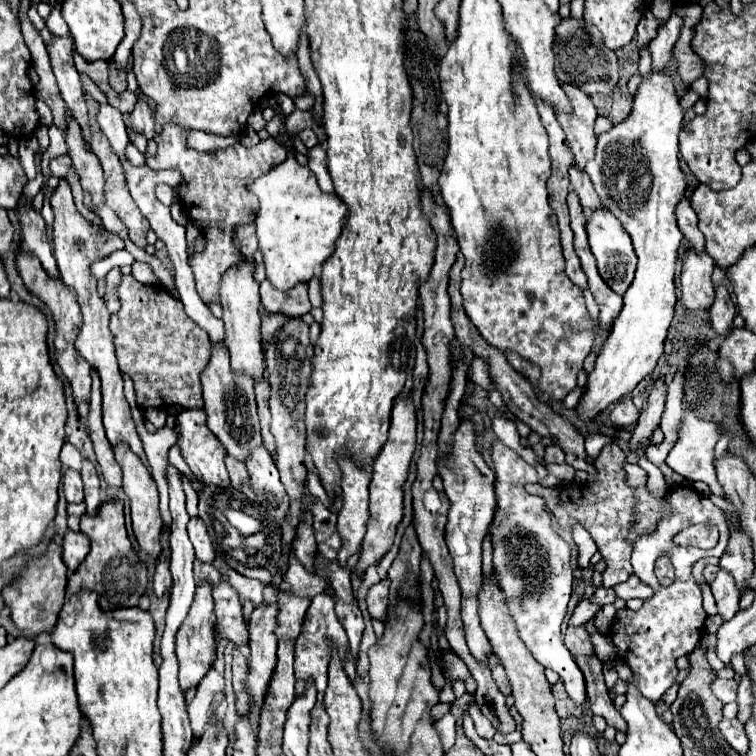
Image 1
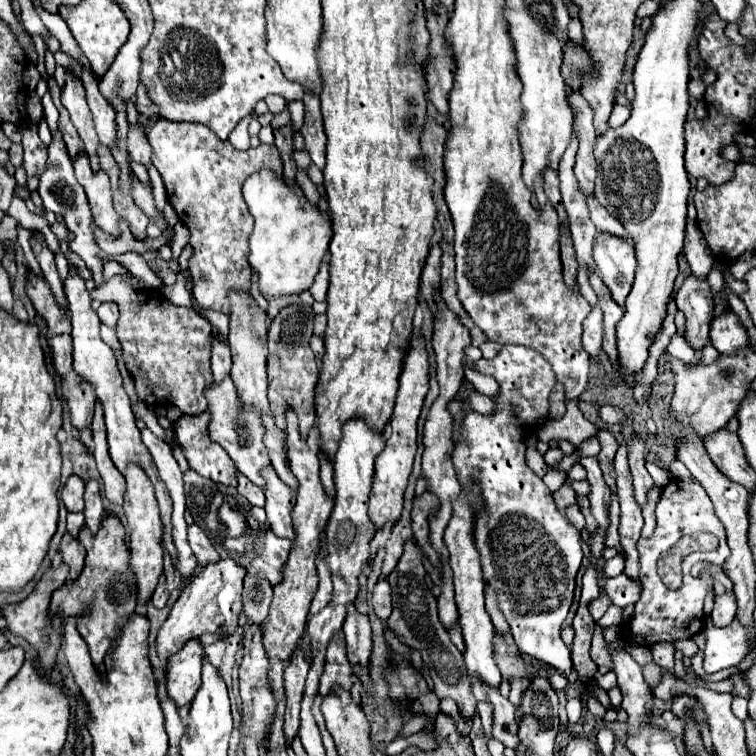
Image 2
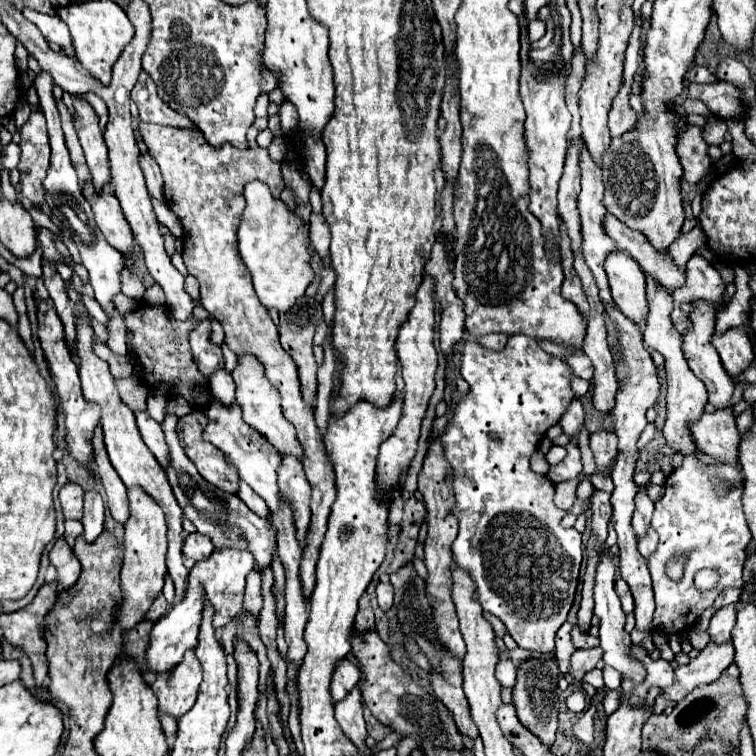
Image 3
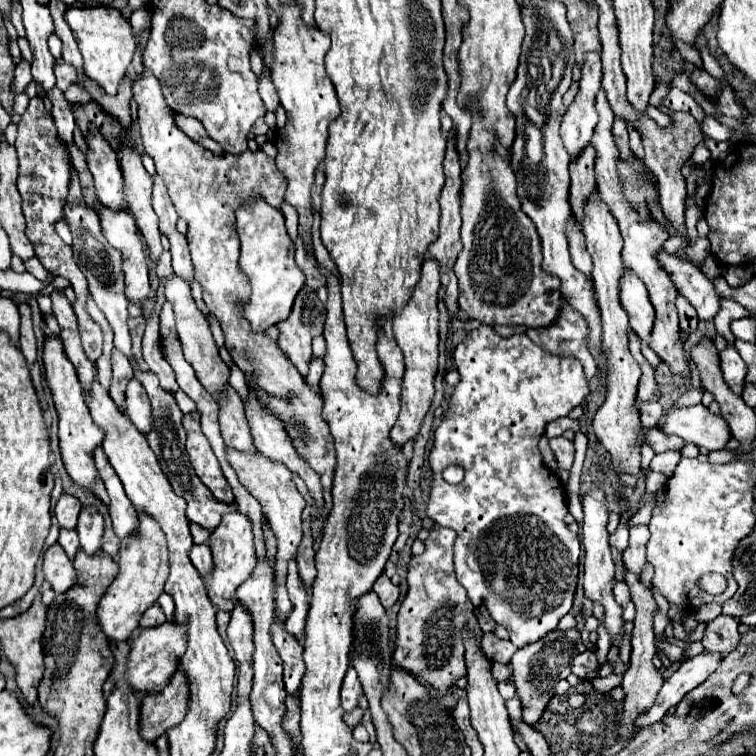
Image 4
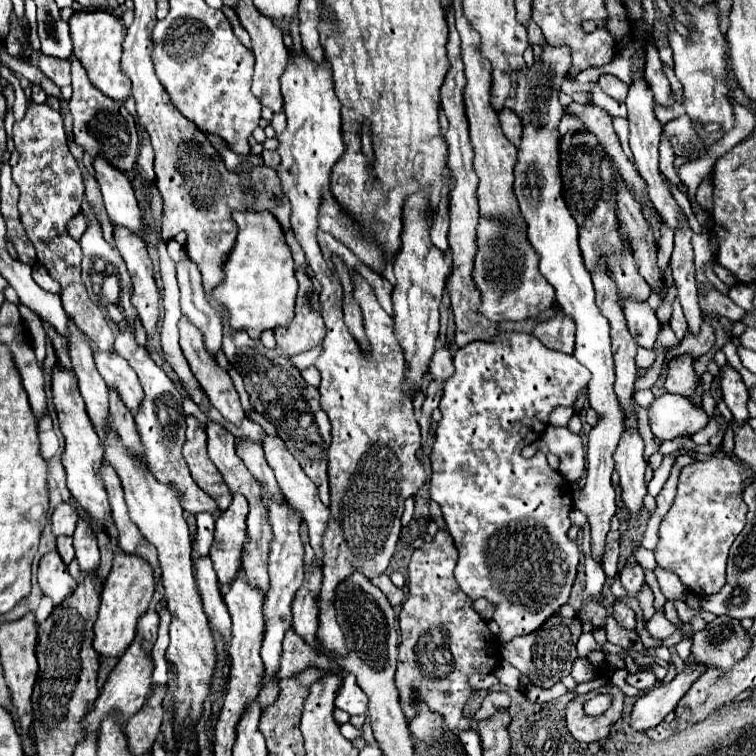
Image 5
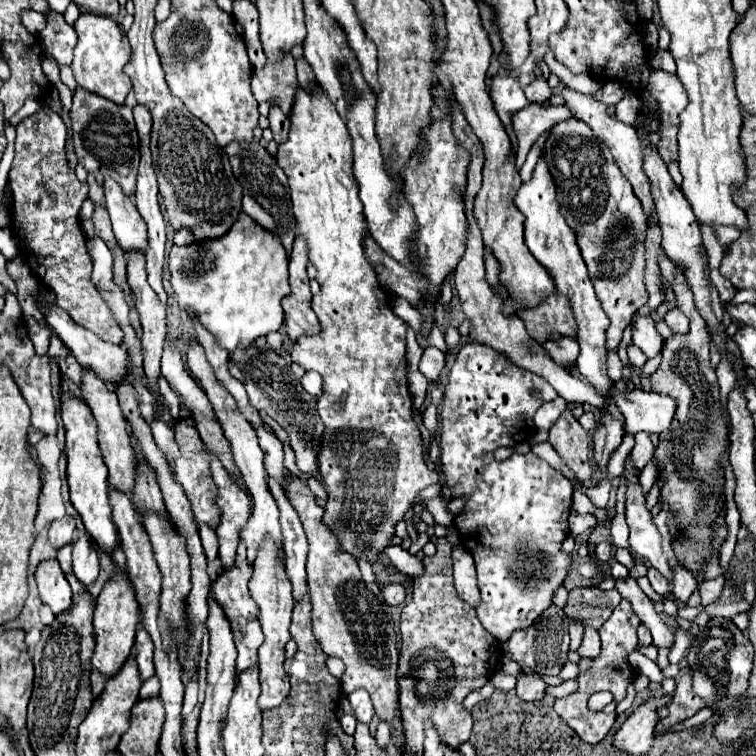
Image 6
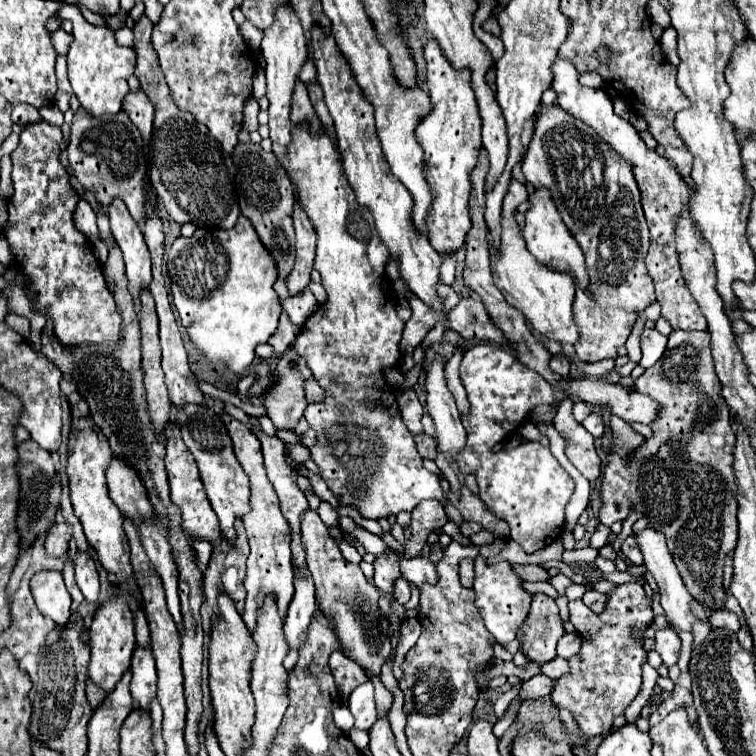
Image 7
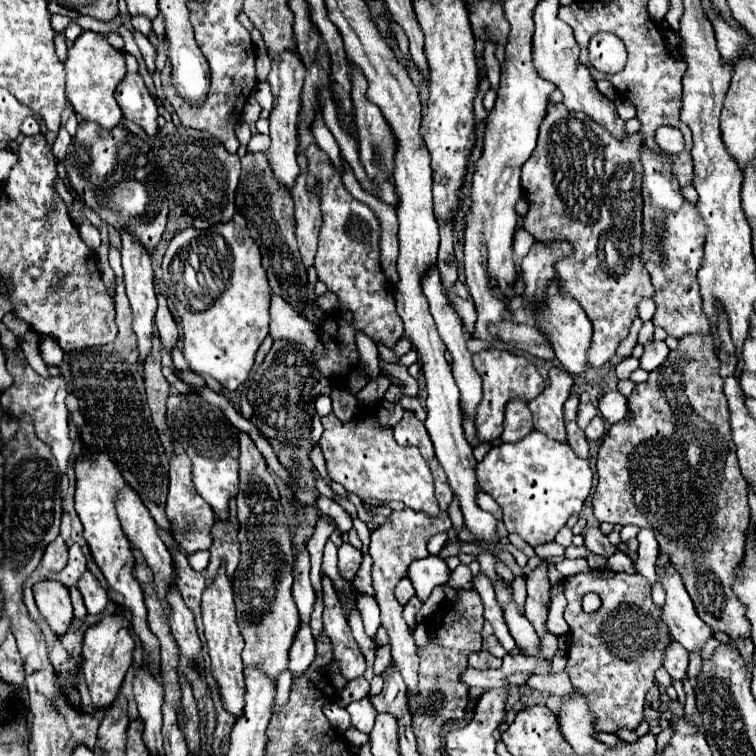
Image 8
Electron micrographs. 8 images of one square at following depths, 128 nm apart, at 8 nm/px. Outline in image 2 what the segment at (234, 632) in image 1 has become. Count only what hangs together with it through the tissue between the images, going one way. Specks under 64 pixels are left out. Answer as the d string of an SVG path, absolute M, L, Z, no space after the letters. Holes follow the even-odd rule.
M232 558L208 564L202 574L192 578L192 582L182 590L180 598L176 600L168 620L162 624L158 638L156 638L156 650L162 660L168 660L174 652L178 652L188 640L200 638L202 644L212 644L220 638L226 638L234 634L238 626L238 616L242 612L242 580L246 576L246 570L238 566Z

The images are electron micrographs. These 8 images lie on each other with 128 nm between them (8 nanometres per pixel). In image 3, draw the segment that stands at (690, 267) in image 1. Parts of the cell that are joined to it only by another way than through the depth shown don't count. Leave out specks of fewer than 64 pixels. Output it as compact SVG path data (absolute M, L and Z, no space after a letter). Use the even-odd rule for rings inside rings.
M696 300L696 302L692 302L692 312L688 314L688 320L690 320L690 328L682 336L684 358L686 358L686 362L690 366L690 370L706 384L708 402L714 404L716 408L726 408L730 404L730 398L732 398L732 392L734 392L734 384L732 384L732 378L726 374L718 352L710 344L710 338L714 334L714 324L716 324L716 306L706 302L706 300L700 300L700 302Z

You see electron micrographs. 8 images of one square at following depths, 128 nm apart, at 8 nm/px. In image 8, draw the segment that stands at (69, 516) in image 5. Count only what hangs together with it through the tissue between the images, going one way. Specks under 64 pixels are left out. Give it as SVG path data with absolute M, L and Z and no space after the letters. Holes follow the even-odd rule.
M58 536L54 542L50 542L46 546L46 552L42 556L42 566L46 570L58 572L58 570L62 570L66 566L66 562L68 562L68 546L62 540L62 536Z

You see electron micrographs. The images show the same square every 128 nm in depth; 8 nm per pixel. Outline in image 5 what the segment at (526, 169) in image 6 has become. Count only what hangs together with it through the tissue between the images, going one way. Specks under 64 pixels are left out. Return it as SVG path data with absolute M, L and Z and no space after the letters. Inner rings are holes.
M564 114L562 120L560 120L560 128L558 130L560 130L560 135L564 136L564 134L570 134L570 132L582 132L582 130L586 130L586 126L582 124L582 120L578 116Z

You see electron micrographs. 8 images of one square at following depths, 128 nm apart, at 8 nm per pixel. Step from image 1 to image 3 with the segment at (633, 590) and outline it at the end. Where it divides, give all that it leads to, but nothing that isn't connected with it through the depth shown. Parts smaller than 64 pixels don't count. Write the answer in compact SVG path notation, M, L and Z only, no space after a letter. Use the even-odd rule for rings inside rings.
M618 578L614 588L616 588L618 598L620 598L620 602L622 602L622 610L624 610L626 614L628 614L628 612L632 612L632 610L634 610L634 598L632 598L632 594L630 594L628 584L626 584L622 578Z

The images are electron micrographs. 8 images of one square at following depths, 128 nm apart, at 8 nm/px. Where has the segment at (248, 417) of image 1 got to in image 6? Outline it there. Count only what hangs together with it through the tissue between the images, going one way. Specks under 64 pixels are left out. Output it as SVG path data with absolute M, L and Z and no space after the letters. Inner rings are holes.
M266 536L266 540L262 540L262 544L258 548L258 556L252 564L254 576L250 580L250 594L260 608L260 624L262 624L262 632L266 638L258 650L258 654L260 654L260 684L262 684L262 694L258 700L260 710L280 706L286 700L286 694L290 692L288 674L284 670L284 646L292 638L288 626L290 626L294 598L292 598L290 578L286 576L286 570L284 570L284 560L276 560L276 554L278 554L278 548L274 548L274 540L270 540L270 536Z

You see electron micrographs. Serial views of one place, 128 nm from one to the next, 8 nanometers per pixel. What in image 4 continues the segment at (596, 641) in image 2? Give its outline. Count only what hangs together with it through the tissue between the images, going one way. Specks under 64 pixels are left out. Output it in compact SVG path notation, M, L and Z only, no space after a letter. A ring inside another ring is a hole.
M588 650L582 652L582 654L578 654L578 656L574 656L574 660L572 660L572 672L576 676L580 676L580 678L584 678L588 672L596 670L596 666L598 666L596 654L588 652Z

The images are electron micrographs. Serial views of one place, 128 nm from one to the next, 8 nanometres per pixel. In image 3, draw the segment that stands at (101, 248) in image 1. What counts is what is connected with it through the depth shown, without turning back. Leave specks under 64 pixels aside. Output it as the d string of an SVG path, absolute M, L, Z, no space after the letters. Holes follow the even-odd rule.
M82 302L76 304L76 310L80 314L80 318L76 318L76 362L78 362L78 374L82 380L82 392L84 398L88 402L94 402L102 408L102 428L104 428L104 442L108 448L108 456L110 462L114 466L114 470L118 472L118 476L122 478L122 482L126 486L142 486L164 510L166 514L166 524L168 524L168 556L166 556L166 564L168 564L168 574L174 580L176 586L176 600L182 600L188 588L188 568L184 566L184 558L182 558L182 508L178 506L172 488L168 484L166 472L162 470L162 466L158 464L158 460L154 458L154 454L148 450L148 446L144 444L136 420L134 420L134 412L122 402L116 384L114 384L114 376L110 374L108 362L98 358L94 354L94 330L92 330L92 320L84 308Z

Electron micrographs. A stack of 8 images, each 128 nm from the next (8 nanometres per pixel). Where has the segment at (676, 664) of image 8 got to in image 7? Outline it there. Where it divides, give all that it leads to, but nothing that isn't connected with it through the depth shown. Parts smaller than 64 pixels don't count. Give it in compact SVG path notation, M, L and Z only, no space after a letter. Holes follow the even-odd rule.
M662 628L662 630L656 630L654 634L654 650L662 656L662 662L666 666L674 666L678 662L678 654L680 654L680 638L678 634L672 630L672 628Z

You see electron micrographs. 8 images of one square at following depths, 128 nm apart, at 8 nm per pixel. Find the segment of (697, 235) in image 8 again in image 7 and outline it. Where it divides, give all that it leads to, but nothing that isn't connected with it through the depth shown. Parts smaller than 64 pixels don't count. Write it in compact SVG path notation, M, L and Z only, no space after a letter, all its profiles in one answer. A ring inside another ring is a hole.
M556 60L556 64L552 66L554 72L554 80L552 80L552 90L558 94L556 104L566 110L568 114L572 114L574 118L586 122L590 128L594 128L598 132L598 136L602 140L606 140L626 162L630 162L632 172L634 172L634 180L640 188L640 196L642 196L642 208L648 220L648 228L650 228L650 250L646 256L646 268L648 274L654 280L654 288L656 288L656 300L662 306L662 316L672 324L672 330L704 330L706 328L706 320L698 308L698 304L694 302L692 294L686 290L684 286L684 276L680 270L680 262L678 262L678 254L674 248L674 222L676 216L690 204L690 194L692 188L688 188L682 182L682 176L674 170L674 166L658 156L654 150L650 150L642 138L638 136L638 132L634 130L634 126L616 116L612 110L612 100L608 98L608 94L604 90L598 88L586 88L578 84L578 70L574 68L574 64L570 64L568 60Z

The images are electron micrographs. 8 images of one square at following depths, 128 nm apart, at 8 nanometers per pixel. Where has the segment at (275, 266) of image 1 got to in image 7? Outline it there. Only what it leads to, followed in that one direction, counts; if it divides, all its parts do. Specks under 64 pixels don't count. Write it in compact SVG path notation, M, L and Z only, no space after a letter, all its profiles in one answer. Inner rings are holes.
M240 216L238 224L232 230L198 228L190 238L176 238L168 252L168 274L172 282L170 290L174 306L194 346L202 350L210 362L218 362L240 376L256 358L254 348L260 342L268 342L268 338L276 332L282 312L280 298L274 292L278 270L270 260L270 252L266 252L264 244L258 240L258 234L254 232L250 220Z

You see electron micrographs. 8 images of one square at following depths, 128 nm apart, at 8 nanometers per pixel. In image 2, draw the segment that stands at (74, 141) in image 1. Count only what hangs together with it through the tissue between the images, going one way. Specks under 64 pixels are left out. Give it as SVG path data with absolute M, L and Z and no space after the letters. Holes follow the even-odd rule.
M82 150L78 154L78 158L74 160L74 170L76 170L76 178L82 184L86 198L90 198L90 208L92 208L92 216L94 222L108 234L118 236L118 214L112 206L112 190L110 190L110 182L108 176L98 170L92 172L90 164L88 164L88 156Z

